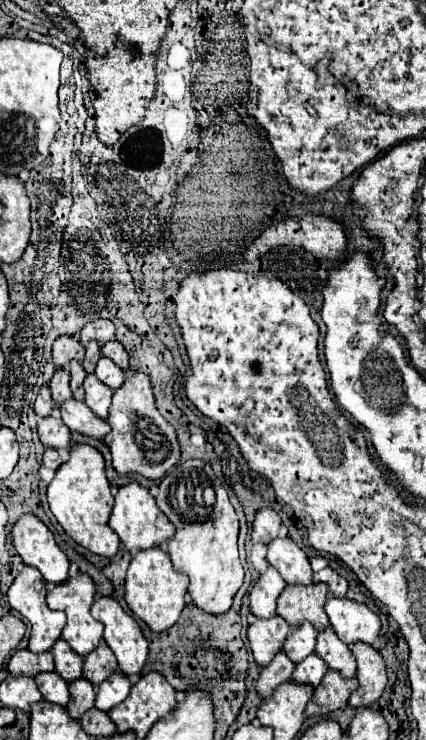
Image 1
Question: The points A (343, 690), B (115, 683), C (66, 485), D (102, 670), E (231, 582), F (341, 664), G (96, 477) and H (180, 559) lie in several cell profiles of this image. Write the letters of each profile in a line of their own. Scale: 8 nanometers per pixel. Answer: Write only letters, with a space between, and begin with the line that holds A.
A
B
C G
D
E H
F

